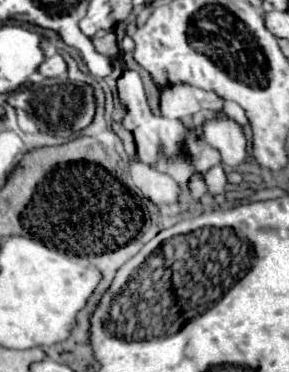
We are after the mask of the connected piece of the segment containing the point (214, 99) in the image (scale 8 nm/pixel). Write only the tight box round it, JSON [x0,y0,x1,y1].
[159,83,223,119]

